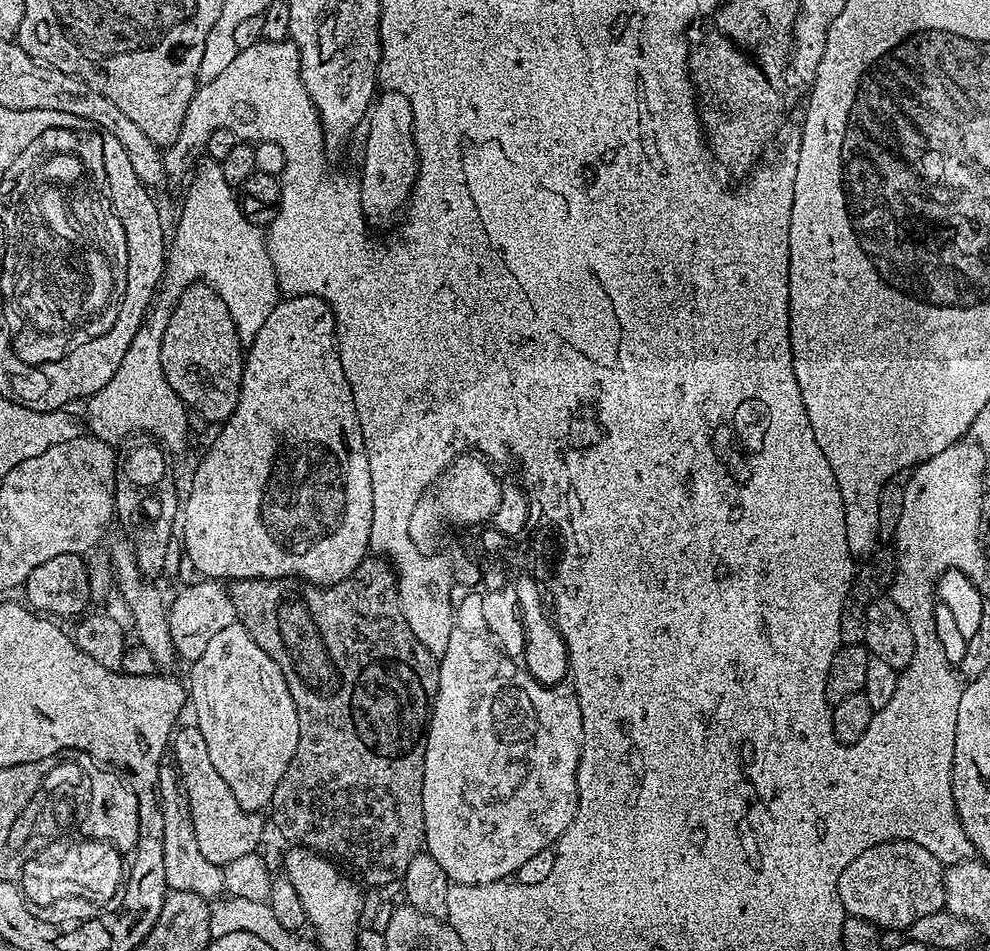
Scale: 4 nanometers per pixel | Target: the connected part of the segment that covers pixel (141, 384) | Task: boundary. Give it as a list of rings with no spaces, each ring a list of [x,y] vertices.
[[[201,158],[196,164],[196,169],[192,172],[192,181],[188,184],[188,193],[184,196],[184,205],[180,208],[180,217],[176,220],[176,233],[171,233],[170,243],[166,248],[166,259],[164,261],[164,277],[160,279],[155,296],[152,297],[152,305],[146,310],[142,326],[138,330],[138,334],[134,334],[134,342],[130,342],[129,348],[126,350],[125,356],[122,358],[122,366],[118,366],[118,370],[114,374],[114,378],[110,378],[110,382],[106,382],[106,386],[102,386],[102,390],[95,392],[93,396],[87,397],[88,404],[88,428],[87,431],[98,437],[102,442],[113,446],[119,445],[119,440],[127,441],[131,432],[144,432],[140,434],[151,434],[155,439],[167,450],[180,450],[183,448],[188,436],[188,416],[190,417],[188,407],[183,400],[178,398],[174,390],[170,389],[170,384],[166,382],[165,375],[162,372],[162,334],[166,322],[170,322],[170,314],[176,305],[176,298],[180,296],[186,288],[191,284],[208,284],[222,298],[222,302],[226,302],[226,310],[230,310],[230,318],[234,318],[234,326],[240,335],[241,345],[247,346],[254,342],[254,338],[258,338],[258,330],[262,330],[262,325],[266,322],[266,318],[270,318],[270,310],[274,310],[274,306],[279,304],[282,299],[282,293],[276,275],[274,274],[274,262],[270,262],[270,254],[268,253],[268,241],[265,233],[262,231],[261,225],[252,224],[240,209],[237,189],[230,186],[230,182],[226,182],[226,177],[222,175],[222,166],[218,160],[209,160]]]

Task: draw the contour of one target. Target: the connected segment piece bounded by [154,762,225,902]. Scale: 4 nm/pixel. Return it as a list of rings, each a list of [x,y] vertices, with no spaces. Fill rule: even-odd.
[[[161,763],[158,782],[154,788],[158,793],[158,811],[162,814],[162,866],[169,889],[198,894],[209,902],[223,897],[224,869],[221,865],[206,862],[206,858],[202,858],[202,850],[198,850],[198,838],[194,838],[194,826],[188,813],[184,789],[180,787],[180,778],[171,763]]]

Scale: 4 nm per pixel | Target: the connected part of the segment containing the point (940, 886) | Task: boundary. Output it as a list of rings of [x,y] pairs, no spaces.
[[[882,842],[878,846],[870,846],[870,850],[862,850],[862,854],[858,854],[858,858],[854,858],[854,862],[850,862],[846,870],[842,870],[842,878],[838,878],[838,894],[847,915],[866,918],[866,922],[874,922],[882,930],[907,930],[914,922],[918,922],[918,918],[945,911],[944,869],[945,865],[938,858],[934,858],[934,854],[926,850],[926,846],[918,846],[918,842]]]

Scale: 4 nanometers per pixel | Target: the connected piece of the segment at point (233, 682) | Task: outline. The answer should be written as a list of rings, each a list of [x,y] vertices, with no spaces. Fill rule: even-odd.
[[[237,623],[226,626],[226,630],[210,638],[202,658],[191,661],[190,668],[190,708],[196,711],[194,723],[202,730],[202,738],[206,738],[214,770],[222,774],[226,786],[230,786],[230,794],[238,798],[242,810],[263,813],[263,808],[271,805],[274,790],[278,790],[278,782],[282,782],[282,774],[286,774],[286,766],[290,766],[290,758],[294,758],[294,750],[298,750],[298,710],[294,698],[290,698],[286,678],[282,678],[282,668]]]

